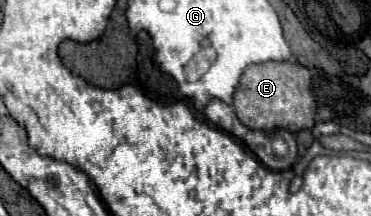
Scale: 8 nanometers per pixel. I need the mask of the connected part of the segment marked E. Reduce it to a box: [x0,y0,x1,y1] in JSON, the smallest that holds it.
[235,61,317,133]

